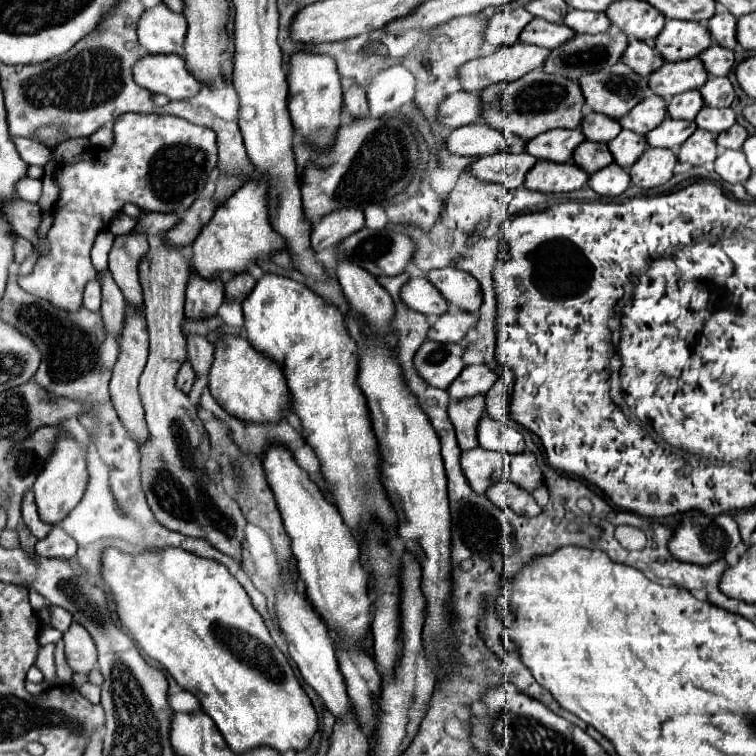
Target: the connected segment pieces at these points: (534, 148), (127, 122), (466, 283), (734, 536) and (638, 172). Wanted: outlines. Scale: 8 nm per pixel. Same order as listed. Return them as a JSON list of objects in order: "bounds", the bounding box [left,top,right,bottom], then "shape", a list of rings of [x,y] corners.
[{"bounds":[525,130,583,162],"shape":[[[547,130],[537,138],[529,140],[525,152],[535,158],[547,158],[553,162],[569,162],[573,158],[575,148],[583,142],[583,132],[575,130]]]},{"bounds":[19,114,217,312],"shape":[[[123,114],[115,122],[115,142],[109,150],[103,148],[89,148],[85,150],[77,162],[63,164],[57,172],[57,184],[59,184],[59,200],[55,202],[53,214],[55,222],[47,234],[47,240],[51,244],[51,252],[47,256],[41,256],[29,276],[19,278],[19,286],[35,294],[43,300],[49,300],[55,308],[61,308],[65,312],[75,312],[83,306],[81,296],[83,288],[91,278],[97,278],[97,270],[91,264],[89,252],[93,246],[95,236],[109,226],[109,222],[115,218],[117,212],[121,212],[123,204],[133,202],[139,208],[147,212],[177,212],[183,214],[201,194],[205,188],[205,182],[209,180],[213,168],[217,166],[217,144],[215,144],[215,132],[207,130],[205,126],[191,124],[183,118],[175,118],[169,114]]]},{"bounds":[427,268,481,312],"shape":[[[459,268],[431,270],[427,278],[443,294],[449,304],[457,304],[461,310],[477,312],[481,306],[481,288],[475,278]]]},{"bounds":[669,512,743,566],"shape":[[[687,512],[681,518],[679,528],[673,532],[673,538],[669,542],[669,550],[681,562],[705,566],[705,564],[711,564],[711,562],[725,558],[725,554],[735,550],[741,542],[743,540],[741,540],[741,534],[739,534],[739,528],[737,528],[733,516],[729,516],[729,514],[705,516],[705,514],[699,514],[699,512]]]},{"bounds":[631,148,677,188],"shape":[[[647,148],[645,154],[631,166],[631,182],[639,188],[655,188],[673,176],[677,156],[667,148]]]}]

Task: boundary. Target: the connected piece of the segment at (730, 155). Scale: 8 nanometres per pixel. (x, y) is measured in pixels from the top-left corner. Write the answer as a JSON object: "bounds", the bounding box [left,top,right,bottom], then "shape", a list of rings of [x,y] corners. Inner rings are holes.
{"bounds":[715,150,751,184],"shape":[[[725,150],[723,154],[719,154],[715,160],[715,172],[731,184],[735,182],[745,184],[747,178],[751,176],[751,168],[745,160],[743,150]]]}

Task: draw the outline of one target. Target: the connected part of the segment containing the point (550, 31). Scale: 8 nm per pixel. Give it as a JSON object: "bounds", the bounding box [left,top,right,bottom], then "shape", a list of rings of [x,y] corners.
{"bounds":[519,18,575,50],"shape":[[[533,18],[533,22],[529,22],[523,28],[519,40],[525,44],[535,44],[535,46],[553,50],[555,46],[563,46],[563,40],[567,42],[567,38],[573,38],[573,36],[575,32],[565,24],[553,24],[543,18]]]}

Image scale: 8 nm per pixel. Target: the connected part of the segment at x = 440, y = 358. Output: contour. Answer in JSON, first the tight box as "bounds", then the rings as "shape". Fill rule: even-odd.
{"bounds":[415,340,465,390],"shape":[[[427,340],[415,354],[415,368],[427,384],[447,390],[465,368],[463,352],[465,348],[461,344],[439,344]]]}

